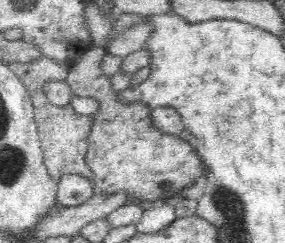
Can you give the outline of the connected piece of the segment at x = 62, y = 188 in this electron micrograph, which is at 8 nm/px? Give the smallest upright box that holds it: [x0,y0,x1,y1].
[57,174,97,207]

